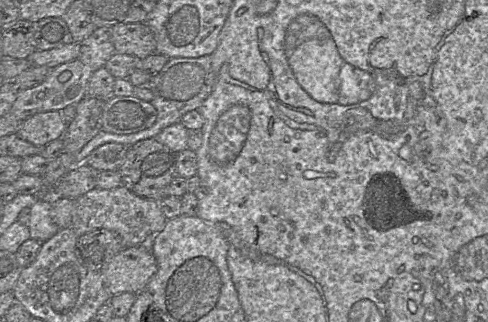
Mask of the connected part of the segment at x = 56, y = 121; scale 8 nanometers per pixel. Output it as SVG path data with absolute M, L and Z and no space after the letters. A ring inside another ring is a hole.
M59 111L39 112L23 120L16 134L37 147L44 147L62 138L66 125Z

